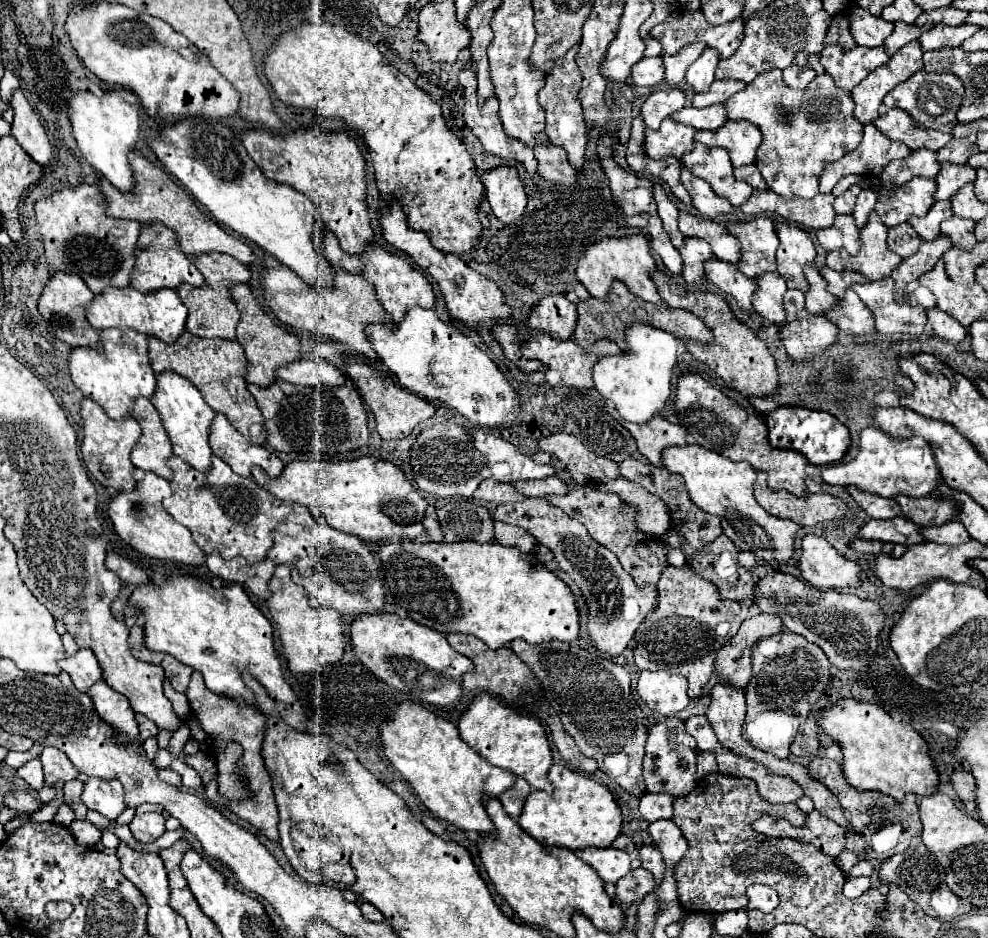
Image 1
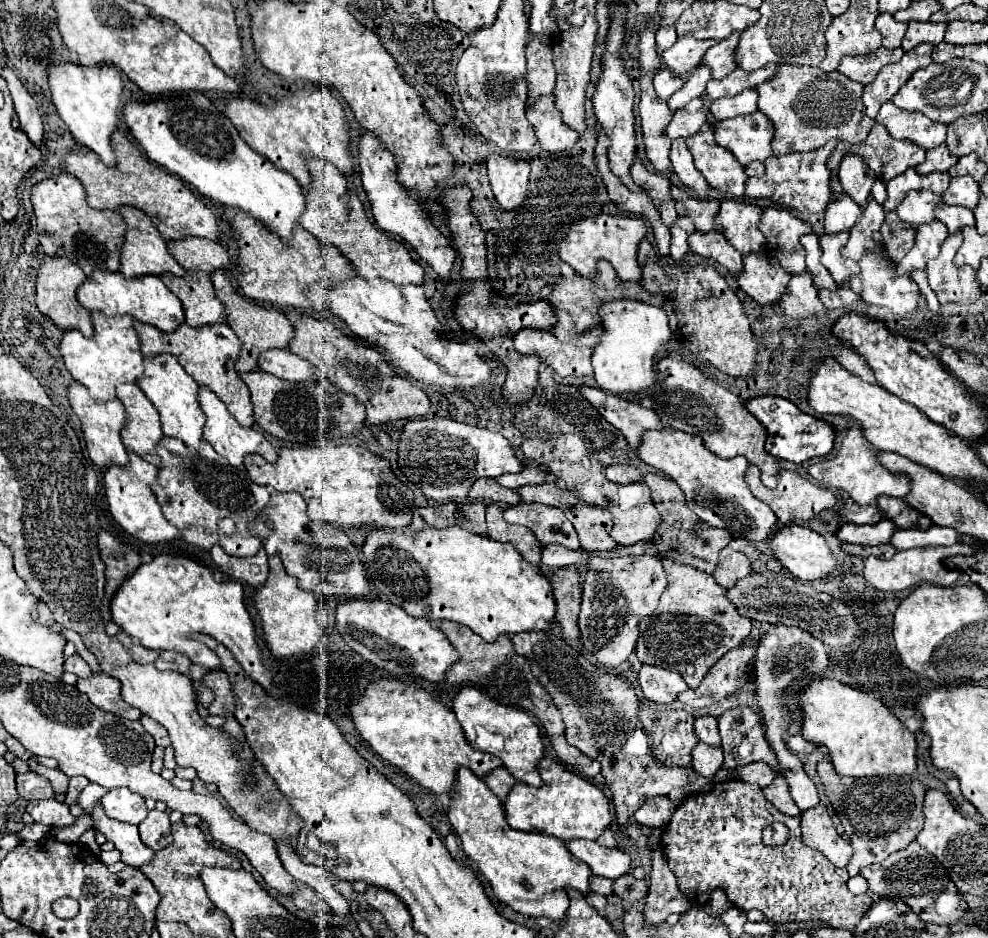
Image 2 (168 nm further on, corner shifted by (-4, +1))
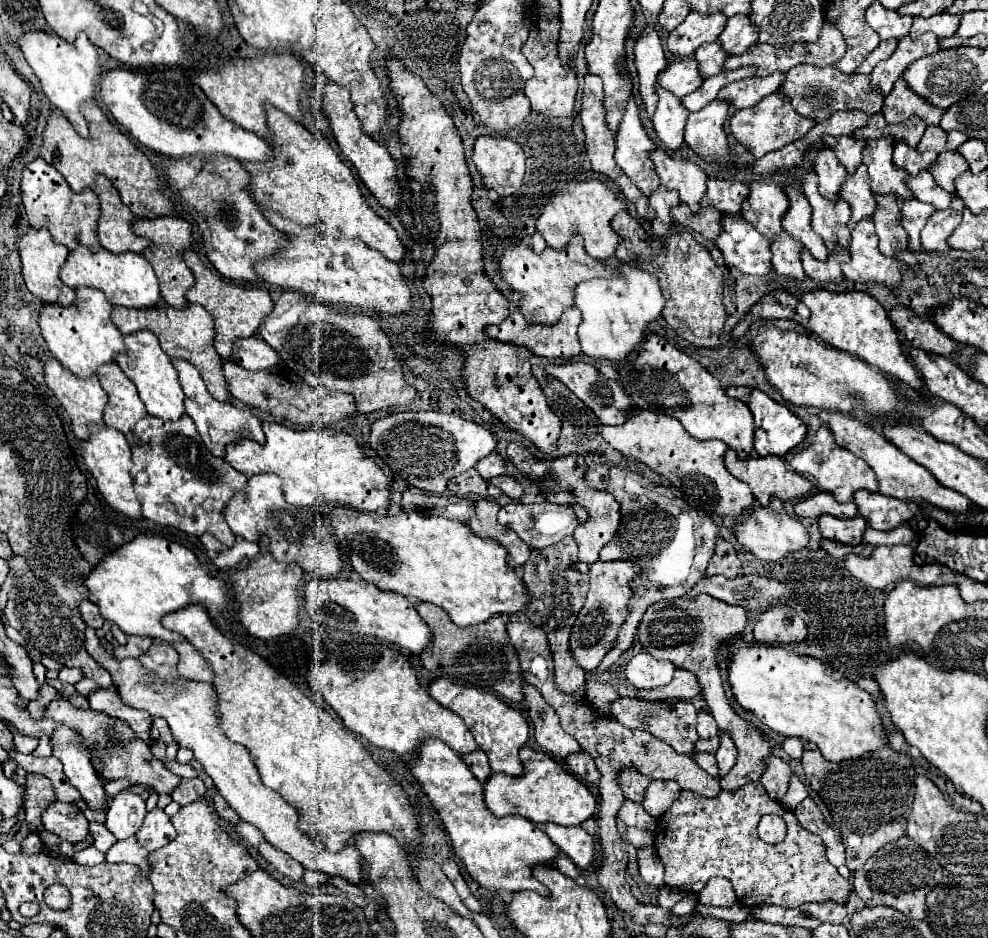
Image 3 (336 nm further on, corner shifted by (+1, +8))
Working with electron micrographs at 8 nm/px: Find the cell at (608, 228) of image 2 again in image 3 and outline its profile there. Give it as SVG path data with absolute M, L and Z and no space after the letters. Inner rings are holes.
M598 179L570 181L564 189L554 191L550 201L538 215L536 229L542 233L544 241L554 249L562 249L570 241L570 237L578 233L582 235L584 249L590 257L608 259L614 255L616 245L620 241L620 237L610 227L610 219L622 209L626 209L626 201L620 197L618 191L614 191L604 181L598 181Z

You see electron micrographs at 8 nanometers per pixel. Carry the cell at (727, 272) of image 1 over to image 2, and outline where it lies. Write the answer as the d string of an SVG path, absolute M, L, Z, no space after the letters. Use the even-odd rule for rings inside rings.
M693 232L689 236L689 246L703 260L713 260L725 266L733 276L737 276L743 268L741 254L735 248L731 248L731 244L725 240L721 232L707 232L707 234Z

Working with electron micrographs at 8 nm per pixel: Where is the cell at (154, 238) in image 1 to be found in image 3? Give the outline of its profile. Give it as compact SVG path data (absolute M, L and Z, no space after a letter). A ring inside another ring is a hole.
M98 173L92 191L100 199L100 219L96 229L100 245L112 253L126 253L126 251L142 253L150 245L150 241L140 239L132 233L134 215L120 201L116 187L104 175Z

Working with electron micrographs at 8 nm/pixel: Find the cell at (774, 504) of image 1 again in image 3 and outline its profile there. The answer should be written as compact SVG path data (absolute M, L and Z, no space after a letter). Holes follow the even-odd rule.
M728 449L728 451L724 453L724 465L726 465L726 469L728 469L736 479L748 483L748 487L750 487L752 493L754 493L754 499L756 499L760 505L768 505L772 495L776 495L780 501L790 501L790 499L798 499L798 497L806 495L806 493L812 489L812 483L810 483L806 477L802 477L802 475L786 469L784 463L782 463L782 459L780 459L780 457L774 457L774 455L740 459L734 449Z

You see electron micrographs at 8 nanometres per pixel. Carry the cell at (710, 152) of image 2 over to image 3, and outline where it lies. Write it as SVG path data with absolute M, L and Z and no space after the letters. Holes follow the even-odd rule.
M714 99L698 113L690 113L686 121L686 143L696 151L696 155L708 163L732 165L732 155L728 149L728 135L724 123L728 119L728 101Z

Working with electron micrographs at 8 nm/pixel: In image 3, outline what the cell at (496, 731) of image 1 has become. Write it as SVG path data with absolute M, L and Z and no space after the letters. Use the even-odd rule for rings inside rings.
M434 679L428 687L428 695L442 703L446 709L454 711L456 715L460 715L468 729L472 731L478 747L488 755L488 763L492 767L492 771L502 771L506 775L522 775L524 773L524 767L520 765L520 757L518 757L518 751L520 747L526 745L528 741L528 723L526 719L520 715L520 711L512 709L510 705L506 705L502 699L490 695L490 693L484 693L484 691L478 691L474 687L462 687L462 685L456 685L452 683L450 679Z

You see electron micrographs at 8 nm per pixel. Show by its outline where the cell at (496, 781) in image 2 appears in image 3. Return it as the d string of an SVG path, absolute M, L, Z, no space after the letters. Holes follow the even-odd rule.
M476 749L474 753L468 753L468 755L462 755L462 761L470 767L470 771L474 773L474 777L484 783L488 779L488 775L492 773L490 765L488 765L488 757L482 749Z

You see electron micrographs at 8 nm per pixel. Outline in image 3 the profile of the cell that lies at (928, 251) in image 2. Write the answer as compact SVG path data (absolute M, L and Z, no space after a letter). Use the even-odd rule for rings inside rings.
M902 199L902 227L908 233L908 249L918 251L920 245L920 231L926 225L928 217L936 211L934 205L922 203L918 199Z

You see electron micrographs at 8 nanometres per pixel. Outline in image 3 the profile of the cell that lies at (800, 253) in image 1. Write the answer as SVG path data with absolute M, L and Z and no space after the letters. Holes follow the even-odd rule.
M774 179L750 181L750 195L742 203L742 215L768 239L782 231L782 215L788 211L788 197Z

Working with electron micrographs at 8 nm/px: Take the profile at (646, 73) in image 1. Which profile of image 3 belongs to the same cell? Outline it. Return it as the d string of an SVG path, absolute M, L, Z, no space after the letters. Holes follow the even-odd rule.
M694 59L672 61L658 75L658 81L660 81L660 85L664 89L674 93L676 97L686 97L686 95L690 95L694 89L698 89L702 85L700 69L698 69L698 63Z

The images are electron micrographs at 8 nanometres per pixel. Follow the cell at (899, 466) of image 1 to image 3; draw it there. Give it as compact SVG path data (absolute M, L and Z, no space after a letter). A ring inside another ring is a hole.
M822 425L812 443L798 451L792 461L790 461L790 467L796 471L796 473L802 473L802 475L810 475L814 481L816 481L816 489L818 491L826 491L826 493L832 493L832 497L838 501L838 503L848 503L852 501L852 495L854 491L858 489L868 489L868 491L878 491L878 481L876 481L876 475L874 471L866 465L866 461L862 461L860 457L856 457L854 453L838 447L834 443L834 437L830 433L830 429L826 429L826 425Z

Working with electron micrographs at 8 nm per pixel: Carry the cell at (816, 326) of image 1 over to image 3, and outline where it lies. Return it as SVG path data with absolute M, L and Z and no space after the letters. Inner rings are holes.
M782 231L778 233L778 237L774 237L774 241L770 241L770 251L772 251L772 265L778 275L804 281L806 275L800 261L800 251L802 251L800 241L796 241L786 231Z

